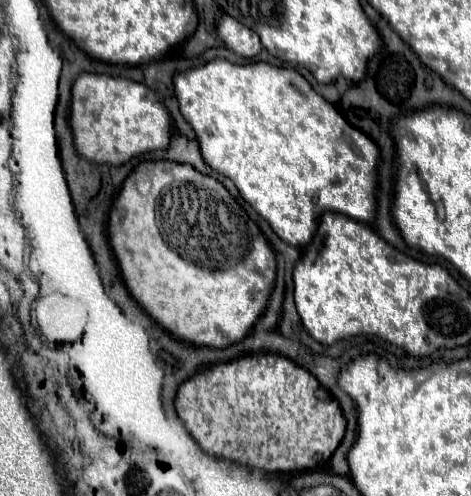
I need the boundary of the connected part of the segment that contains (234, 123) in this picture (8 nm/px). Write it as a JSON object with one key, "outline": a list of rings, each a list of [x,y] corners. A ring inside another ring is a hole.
{"outline":[[[211,60],[187,72],[177,72],[173,86],[179,110],[193,128],[207,166],[231,178],[243,200],[269,222],[283,242],[305,248],[323,212],[345,214],[359,222],[373,220],[379,150],[365,134],[353,130],[299,72],[267,62],[233,64],[229,60]]]}

